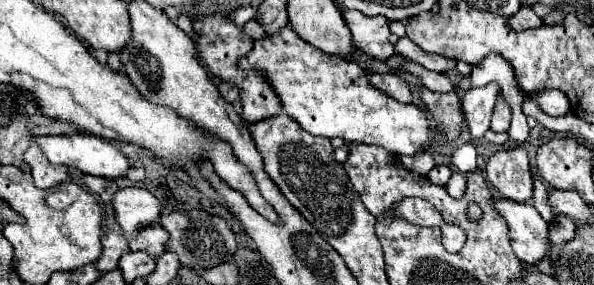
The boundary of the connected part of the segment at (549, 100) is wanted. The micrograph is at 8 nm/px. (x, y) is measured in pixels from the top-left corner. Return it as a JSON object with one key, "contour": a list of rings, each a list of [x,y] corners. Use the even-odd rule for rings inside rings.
{"contour":[[[543,89],[541,93],[531,93],[531,99],[535,99],[535,103],[539,105],[539,109],[551,117],[559,117],[565,115],[571,107],[569,107],[569,99],[563,91],[557,89]]]}

